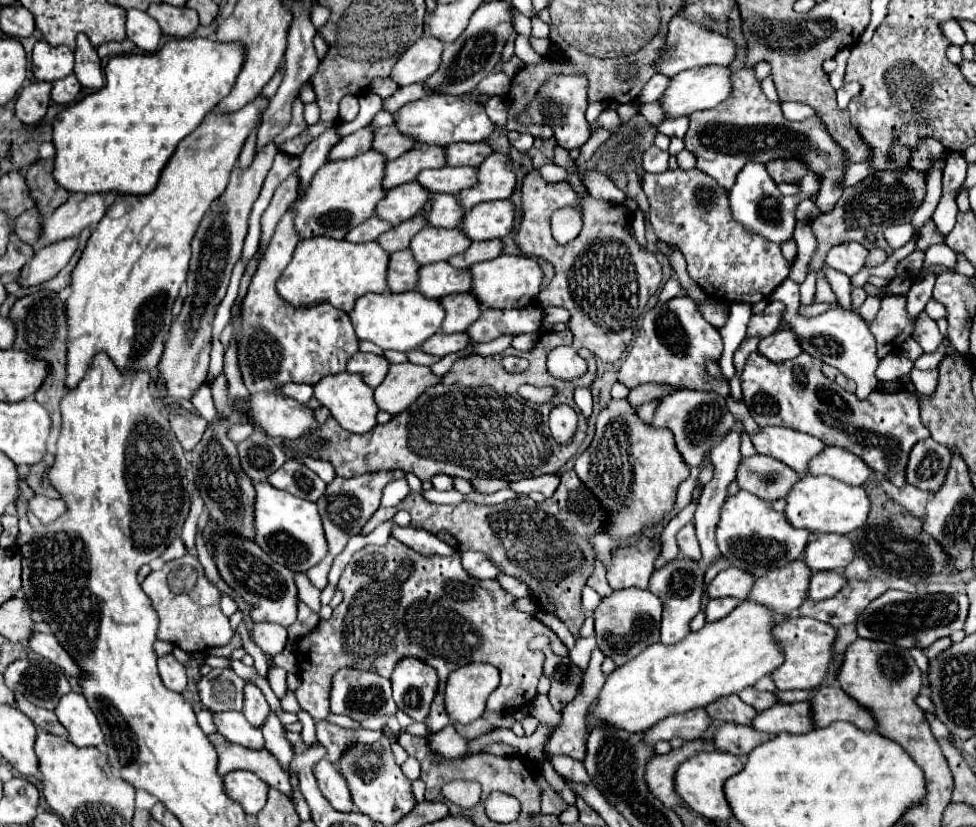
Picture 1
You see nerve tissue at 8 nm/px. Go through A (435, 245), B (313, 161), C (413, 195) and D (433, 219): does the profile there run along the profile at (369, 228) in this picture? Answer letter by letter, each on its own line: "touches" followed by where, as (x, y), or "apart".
A: apart
B: apart
C: touches (384, 220)
D: apart

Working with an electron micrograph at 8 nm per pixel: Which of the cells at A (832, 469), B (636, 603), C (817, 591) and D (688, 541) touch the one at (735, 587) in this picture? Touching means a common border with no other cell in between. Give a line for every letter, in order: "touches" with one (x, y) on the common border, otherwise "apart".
A: apart
B: apart
C: apart
D: apart

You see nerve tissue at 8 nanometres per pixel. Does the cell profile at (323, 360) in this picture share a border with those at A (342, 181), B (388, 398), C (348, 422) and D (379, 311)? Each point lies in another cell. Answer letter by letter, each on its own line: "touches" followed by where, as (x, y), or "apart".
A: touches (294, 225)
B: apart
C: touches (326, 375)
D: touches (353, 328)

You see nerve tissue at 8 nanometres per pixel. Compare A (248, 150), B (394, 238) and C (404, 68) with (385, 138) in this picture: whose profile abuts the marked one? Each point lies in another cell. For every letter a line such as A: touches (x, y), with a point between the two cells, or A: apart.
A: apart
B: apart
C: apart

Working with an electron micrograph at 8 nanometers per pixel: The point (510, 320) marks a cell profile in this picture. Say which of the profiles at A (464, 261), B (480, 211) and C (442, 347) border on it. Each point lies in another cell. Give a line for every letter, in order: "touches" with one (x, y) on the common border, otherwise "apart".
A: apart
B: apart
C: touches (468, 337)

